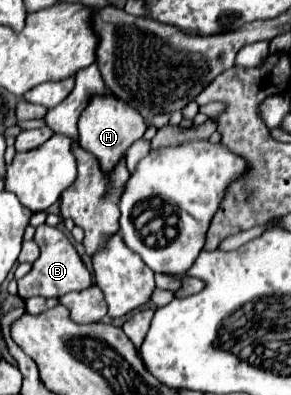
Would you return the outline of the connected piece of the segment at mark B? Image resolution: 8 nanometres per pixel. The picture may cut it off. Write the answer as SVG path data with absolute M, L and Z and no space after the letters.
M45 223L41 227L37 227L35 243L41 247L41 255L33 263L33 269L23 279L17 281L17 285L19 285L17 293L21 299L29 299L35 295L39 295L39 297L63 297L69 291L83 291L83 289L93 285L91 273L83 265L75 247L69 243L65 233L61 233L57 227L49 227Z

